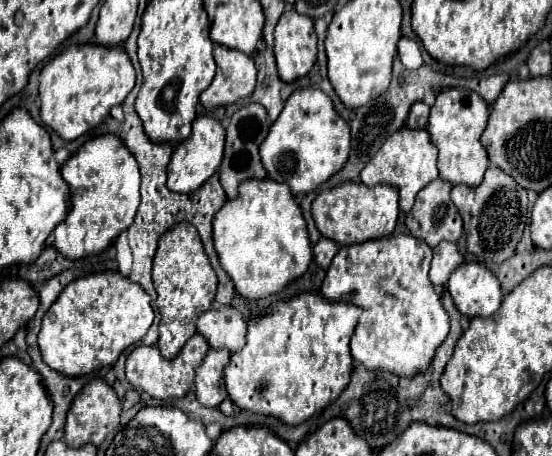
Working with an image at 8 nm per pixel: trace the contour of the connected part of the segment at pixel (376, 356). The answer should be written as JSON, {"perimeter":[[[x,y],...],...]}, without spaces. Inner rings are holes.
{"perimeter":[[[390,235],[352,247],[340,247],[338,255],[326,271],[320,291],[328,301],[350,301],[364,309],[350,341],[354,361],[362,363],[370,371],[384,369],[392,371],[394,375],[416,375],[416,371],[424,371],[430,365],[436,347],[446,339],[450,329],[448,313],[444,311],[440,297],[434,293],[434,287],[428,279],[430,261],[432,249],[412,235]],[[380,275],[386,277],[386,289],[378,289]]]}

